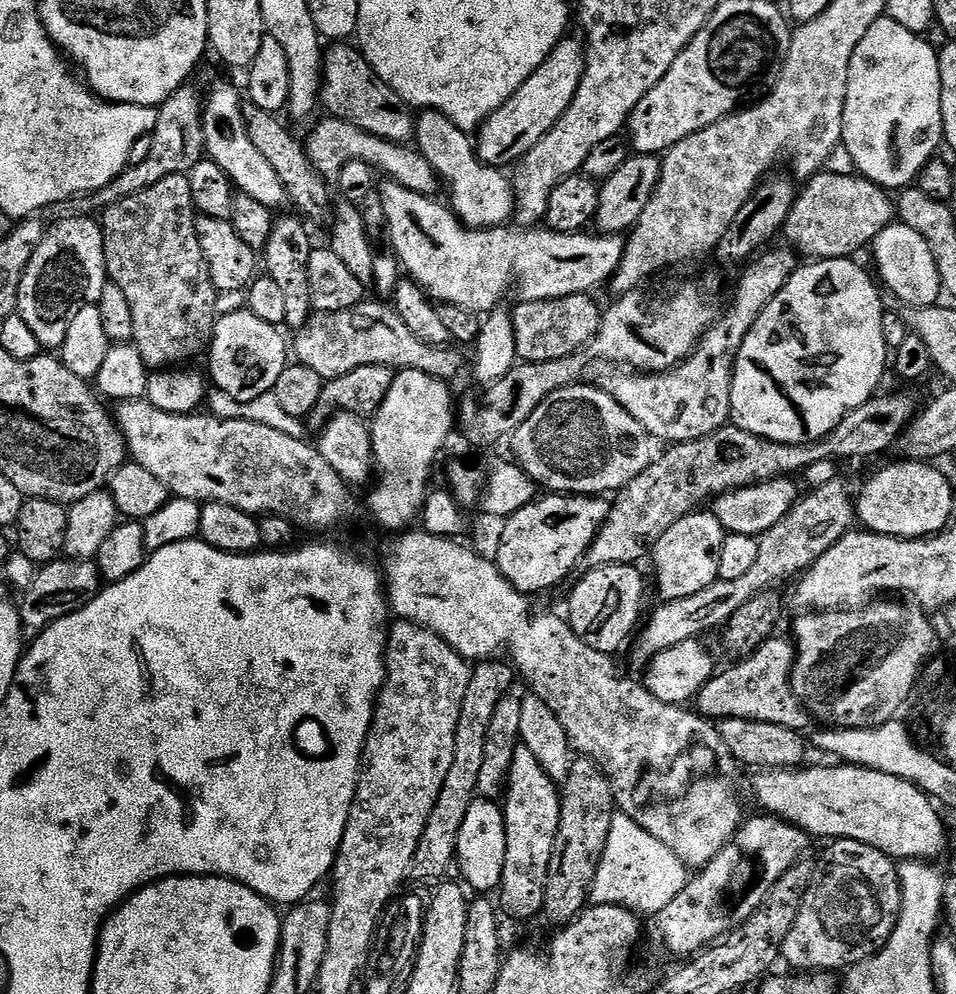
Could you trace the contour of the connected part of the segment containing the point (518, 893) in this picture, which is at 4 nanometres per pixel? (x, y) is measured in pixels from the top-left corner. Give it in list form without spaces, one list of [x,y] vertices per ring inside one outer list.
[[[522,743],[517,744],[514,758],[510,762],[506,791],[502,796],[502,809],[505,818],[506,856],[498,887],[498,908],[505,917],[508,915],[512,920],[532,920],[544,911],[546,874],[550,870],[550,854],[554,854],[554,838],[558,834],[560,821],[560,788],[557,781],[551,780],[546,770],[538,766],[538,758],[534,758],[534,754]]]

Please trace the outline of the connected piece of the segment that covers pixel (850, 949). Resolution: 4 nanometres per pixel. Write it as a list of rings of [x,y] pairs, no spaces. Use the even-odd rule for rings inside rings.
[[[832,840],[829,848],[825,850],[824,857],[821,858],[820,864],[815,865],[812,873],[812,881],[806,890],[806,894],[800,903],[798,914],[794,918],[794,926],[790,926],[790,934],[786,934],[786,938],[780,947],[780,955],[783,963],[788,963],[789,969],[795,970],[800,974],[811,974],[813,972],[830,972],[835,973],[836,968],[839,970],[847,970],[854,964],[861,964],[863,960],[867,960],[870,956],[875,956],[877,952],[883,948],[884,943],[890,938],[890,934],[894,930],[896,920],[900,916],[900,874],[898,871],[897,861],[892,857],[882,854],[882,850],[878,850],[874,846],[866,846],[862,842],[854,842],[853,840]]]

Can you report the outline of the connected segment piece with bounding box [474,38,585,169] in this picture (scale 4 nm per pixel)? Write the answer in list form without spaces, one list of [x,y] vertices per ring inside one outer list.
[[[571,38],[561,40],[559,46],[546,58],[546,62],[542,62],[539,70],[530,74],[530,78],[522,82],[520,89],[502,107],[494,110],[484,119],[474,136],[476,154],[483,164],[489,164],[491,168],[498,169],[503,169],[504,164],[515,165],[516,161],[521,160],[529,150],[538,146],[541,138],[560,121],[562,114],[570,106],[584,73],[584,44],[579,39],[576,40],[571,40]]]

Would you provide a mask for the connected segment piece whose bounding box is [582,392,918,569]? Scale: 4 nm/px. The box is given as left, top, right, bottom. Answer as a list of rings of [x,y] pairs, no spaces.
[[[892,392],[889,396],[883,396],[883,394],[877,394],[868,400],[862,406],[858,406],[858,410],[848,412],[846,418],[842,418],[842,422],[838,422],[828,434],[826,434],[820,440],[815,440],[809,444],[783,444],[782,442],[770,442],[766,438],[762,438],[758,434],[750,434],[746,430],[737,428],[735,426],[725,426],[714,431],[712,434],[706,435],[704,438],[692,439],[690,442],[673,444],[666,448],[666,452],[660,457],[655,457],[651,463],[648,464],[646,470],[638,474],[637,478],[632,479],[625,488],[621,489],[617,493],[617,496],[613,499],[611,506],[609,507],[608,516],[604,520],[604,524],[597,532],[595,540],[591,543],[590,547],[584,555],[583,565],[589,568],[600,568],[602,565],[610,564],[638,564],[641,563],[641,559],[647,559],[651,553],[653,545],[656,544],[658,538],[662,536],[678,520],[680,517],[688,515],[690,512],[695,511],[701,504],[700,502],[709,501],[714,497],[720,495],[723,492],[731,492],[734,488],[745,488],[751,484],[761,484],[764,480],[775,480],[777,478],[788,478],[793,474],[803,473],[804,469],[814,466],[814,462],[822,462],[823,460],[835,460],[837,462],[843,462],[843,460],[864,460],[867,456],[880,456],[884,451],[891,449],[895,445],[896,441],[900,439],[904,429],[912,422],[913,418],[917,415],[918,404],[911,400],[904,392]]]

